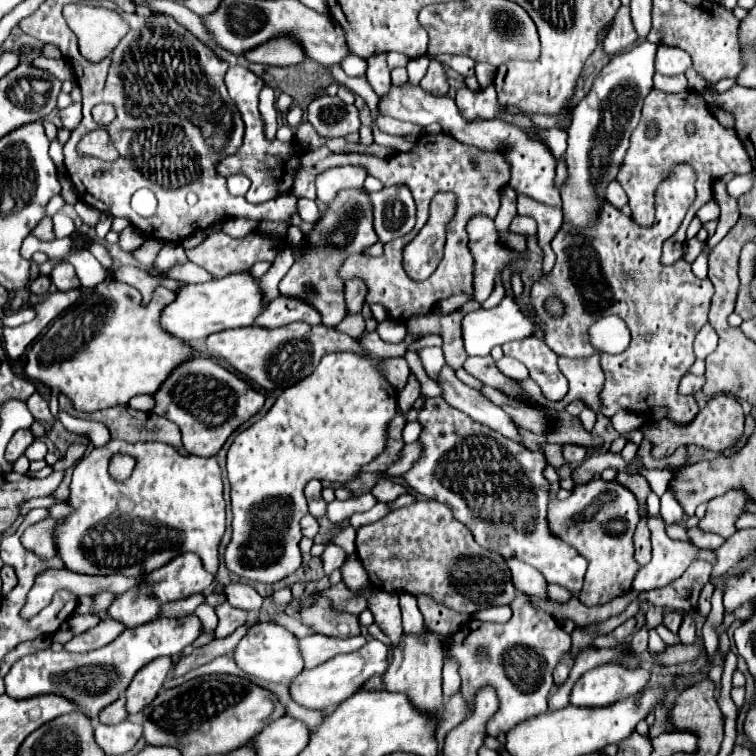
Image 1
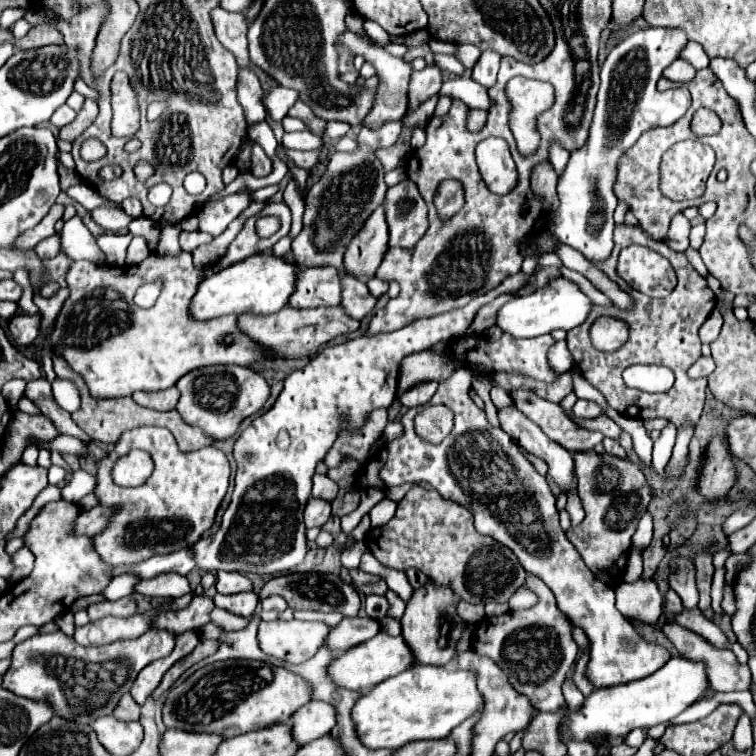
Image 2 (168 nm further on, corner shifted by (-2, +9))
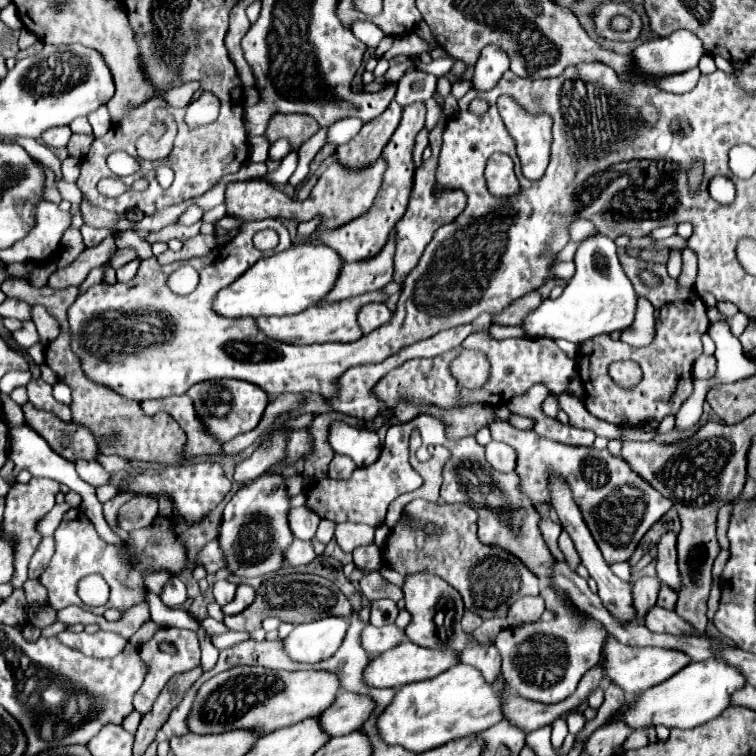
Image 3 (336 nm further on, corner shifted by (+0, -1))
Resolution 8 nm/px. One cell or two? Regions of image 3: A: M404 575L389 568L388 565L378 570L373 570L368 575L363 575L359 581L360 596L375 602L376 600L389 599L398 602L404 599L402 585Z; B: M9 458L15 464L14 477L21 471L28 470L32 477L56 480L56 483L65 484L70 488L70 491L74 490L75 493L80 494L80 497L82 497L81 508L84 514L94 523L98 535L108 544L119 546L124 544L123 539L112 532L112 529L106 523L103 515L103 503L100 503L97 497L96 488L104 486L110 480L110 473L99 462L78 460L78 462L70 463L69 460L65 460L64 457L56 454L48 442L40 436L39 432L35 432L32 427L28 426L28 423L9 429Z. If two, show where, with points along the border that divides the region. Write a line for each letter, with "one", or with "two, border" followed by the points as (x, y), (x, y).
A: two, border (379, 570), (389, 581), (401, 586)
B: two, border (75, 463), (75, 471), (95, 488)

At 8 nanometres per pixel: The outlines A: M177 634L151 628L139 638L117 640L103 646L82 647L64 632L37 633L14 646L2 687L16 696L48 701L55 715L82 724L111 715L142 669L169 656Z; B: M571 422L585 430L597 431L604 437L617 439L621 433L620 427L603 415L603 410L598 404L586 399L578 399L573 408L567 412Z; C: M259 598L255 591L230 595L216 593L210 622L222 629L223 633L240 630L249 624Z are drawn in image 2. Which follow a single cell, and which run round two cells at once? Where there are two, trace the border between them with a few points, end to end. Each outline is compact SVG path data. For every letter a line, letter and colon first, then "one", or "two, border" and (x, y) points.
A: one
B: two, border (571, 409), (575, 414), (586, 418), (599, 414), (602, 415)
C: two, border (215, 607), (221, 607), (241, 617), (250, 617)

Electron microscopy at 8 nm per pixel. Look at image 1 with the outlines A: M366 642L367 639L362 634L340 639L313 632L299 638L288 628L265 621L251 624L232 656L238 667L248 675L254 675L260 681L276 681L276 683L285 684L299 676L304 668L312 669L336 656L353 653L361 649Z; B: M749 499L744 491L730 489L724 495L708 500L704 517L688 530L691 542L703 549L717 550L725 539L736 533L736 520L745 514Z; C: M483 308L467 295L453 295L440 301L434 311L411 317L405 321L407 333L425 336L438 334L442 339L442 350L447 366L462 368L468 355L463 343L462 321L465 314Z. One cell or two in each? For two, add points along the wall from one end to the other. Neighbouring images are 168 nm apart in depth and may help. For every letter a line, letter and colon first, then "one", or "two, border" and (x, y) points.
A: two, border (301, 638), (298, 641), (298, 646), (305, 667)
B: two, border (697, 525), (703, 532), (715, 532), (724, 540)
C: two, border (471, 299), (468, 299), (455, 310), (446, 314), (435, 310)

